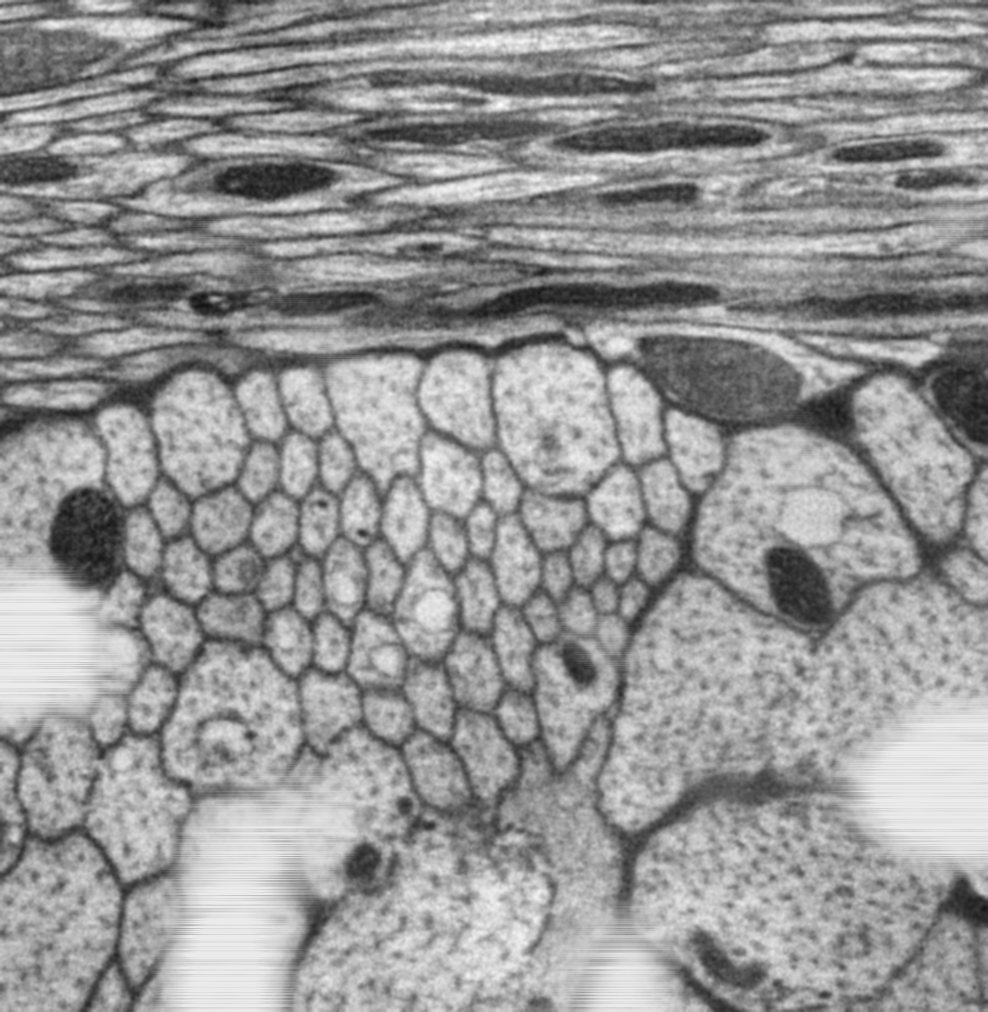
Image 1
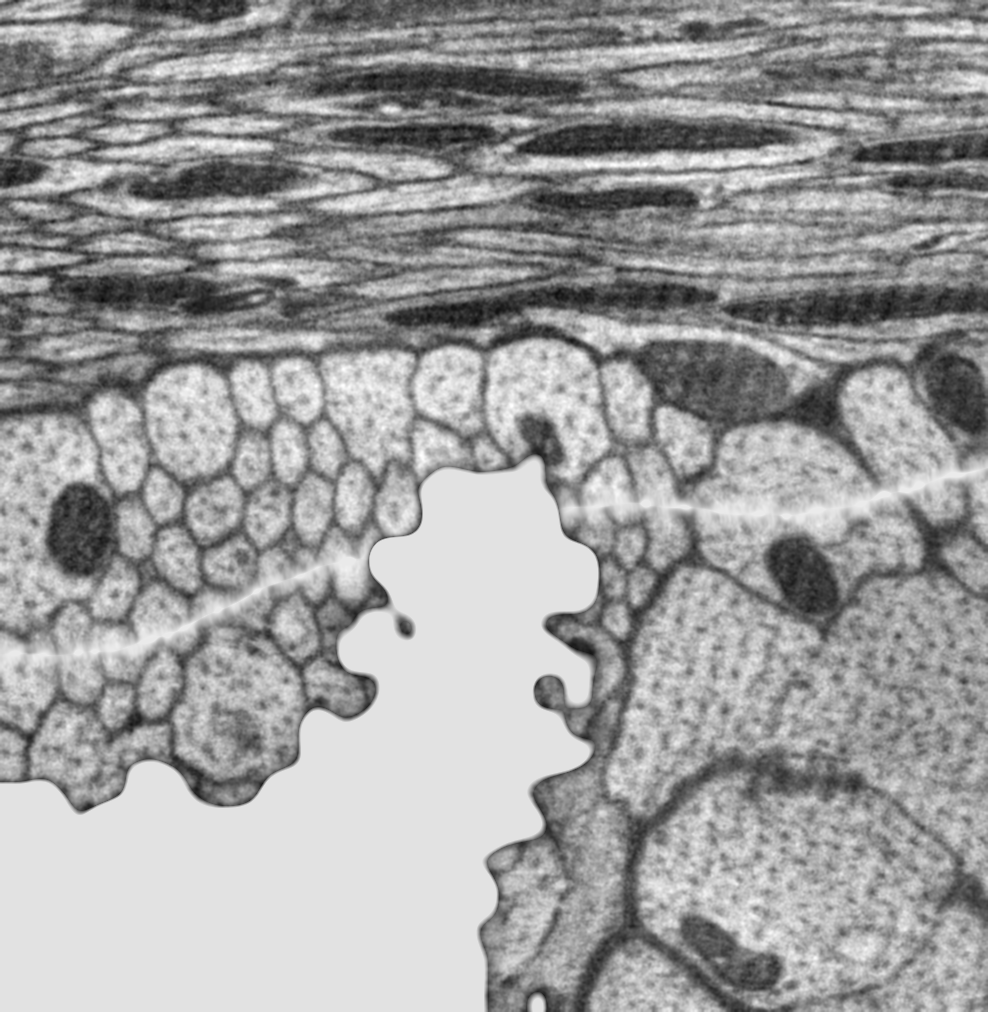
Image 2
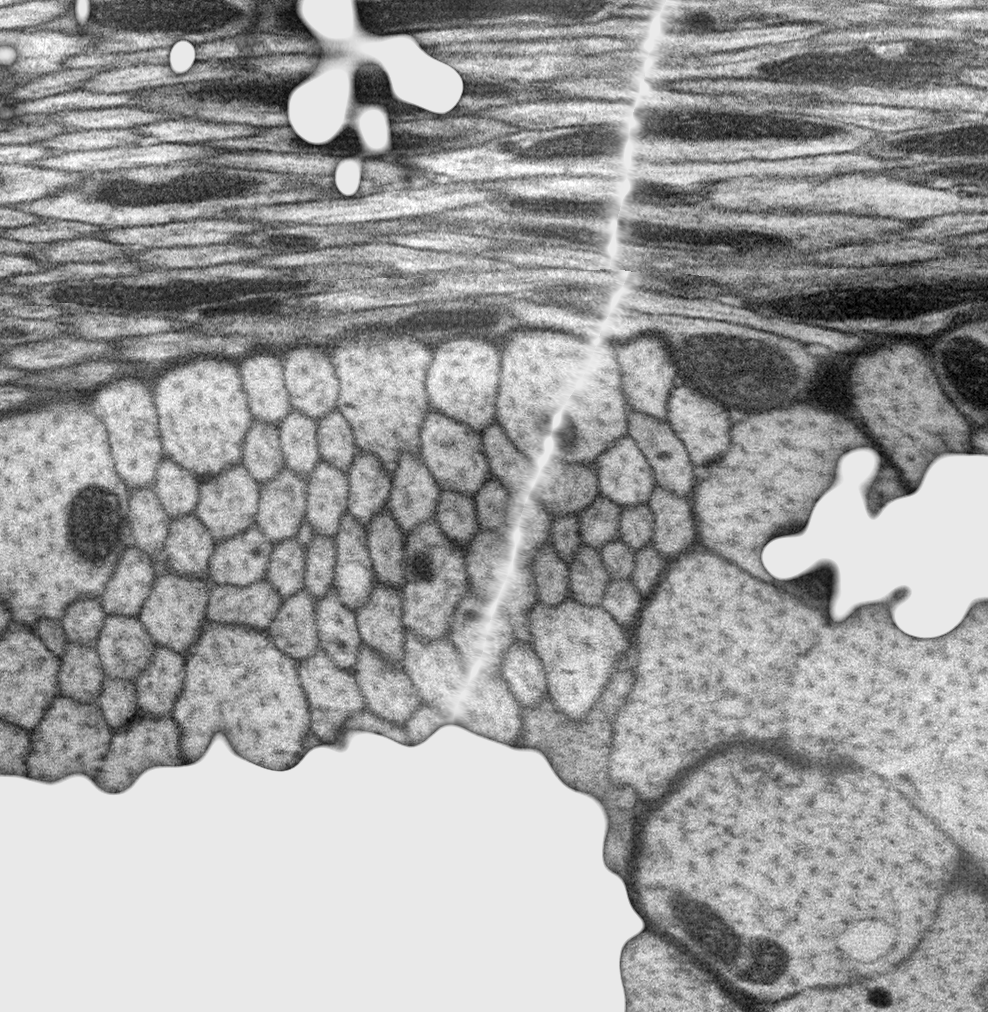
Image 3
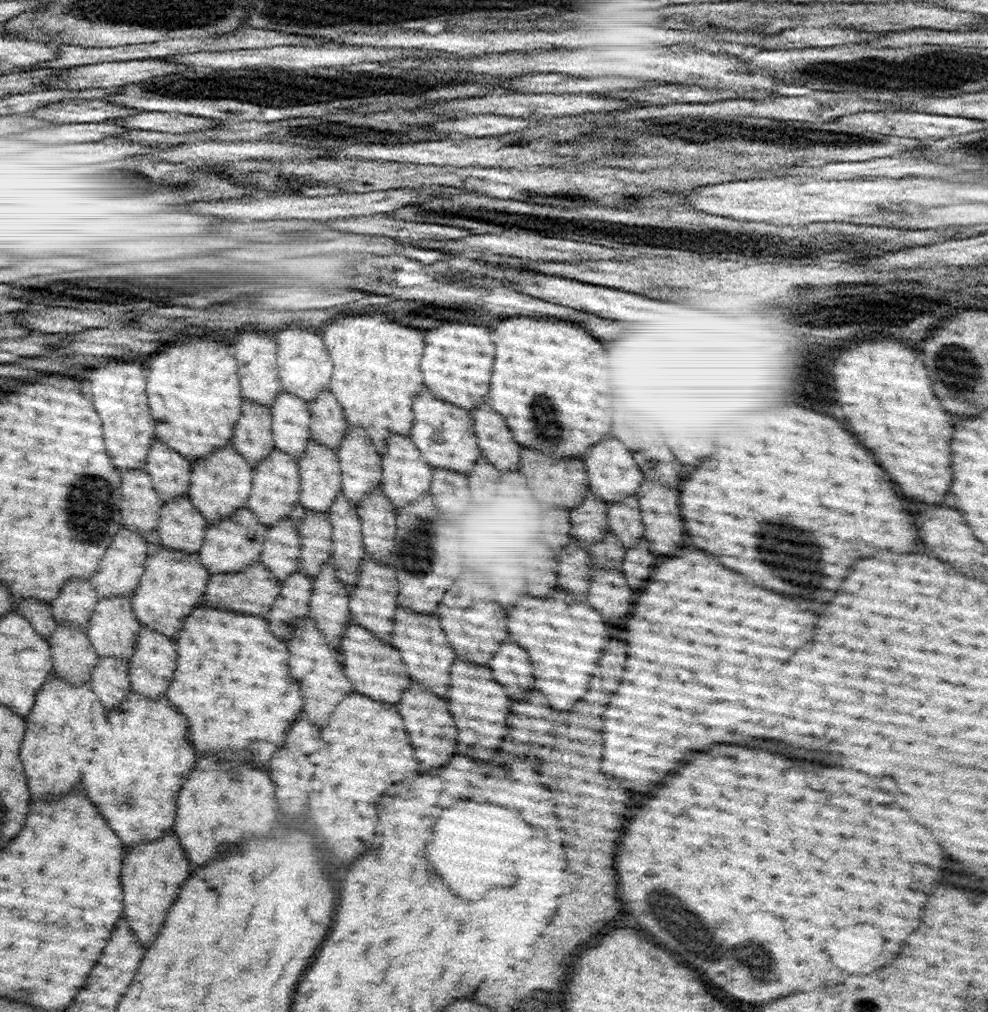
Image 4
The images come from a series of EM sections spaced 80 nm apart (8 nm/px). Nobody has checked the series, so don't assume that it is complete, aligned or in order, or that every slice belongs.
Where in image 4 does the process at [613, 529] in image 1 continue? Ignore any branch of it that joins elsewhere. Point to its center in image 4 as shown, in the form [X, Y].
[613, 475]

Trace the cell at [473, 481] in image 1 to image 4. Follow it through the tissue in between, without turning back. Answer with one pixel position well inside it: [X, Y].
[446, 435]

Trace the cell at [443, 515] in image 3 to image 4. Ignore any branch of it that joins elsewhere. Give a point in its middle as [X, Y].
[452, 492]

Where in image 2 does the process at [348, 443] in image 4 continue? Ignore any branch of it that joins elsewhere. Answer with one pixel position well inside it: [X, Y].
[354, 488]

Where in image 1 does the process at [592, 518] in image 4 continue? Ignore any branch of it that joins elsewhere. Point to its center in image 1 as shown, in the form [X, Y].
[588, 558]

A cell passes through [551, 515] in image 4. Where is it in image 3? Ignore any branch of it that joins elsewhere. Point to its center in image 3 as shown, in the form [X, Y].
[565, 537]

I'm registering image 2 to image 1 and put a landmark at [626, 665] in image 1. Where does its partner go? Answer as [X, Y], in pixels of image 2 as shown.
[633, 664]

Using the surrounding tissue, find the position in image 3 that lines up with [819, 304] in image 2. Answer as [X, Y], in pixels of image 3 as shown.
[837, 296]

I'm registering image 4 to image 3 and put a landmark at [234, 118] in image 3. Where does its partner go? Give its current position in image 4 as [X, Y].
[245, 111]

